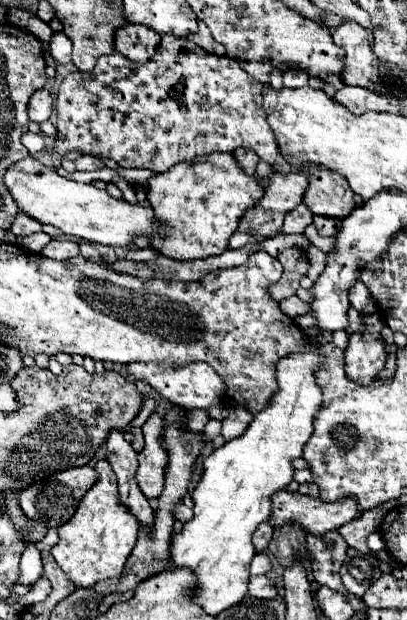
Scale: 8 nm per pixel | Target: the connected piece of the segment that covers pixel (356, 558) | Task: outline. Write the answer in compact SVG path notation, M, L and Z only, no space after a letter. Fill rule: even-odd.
M350 548L340 574L346 590L362 598L362 594L380 578L382 572L378 568L378 560L374 554L362 554L356 548Z

